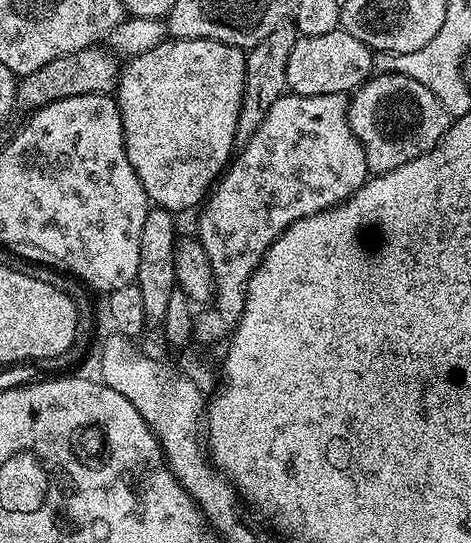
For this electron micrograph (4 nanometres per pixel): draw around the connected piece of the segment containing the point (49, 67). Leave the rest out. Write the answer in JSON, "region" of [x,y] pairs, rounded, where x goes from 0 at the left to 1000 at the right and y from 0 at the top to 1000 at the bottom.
{"region":[[[204,83],[125,103],[64,138],[38,145],[34,199],[45,210],[64,212],[123,182],[155,180],[157,175],[236,173],[253,149],[257,125],[253,107],[242,98]]]}

